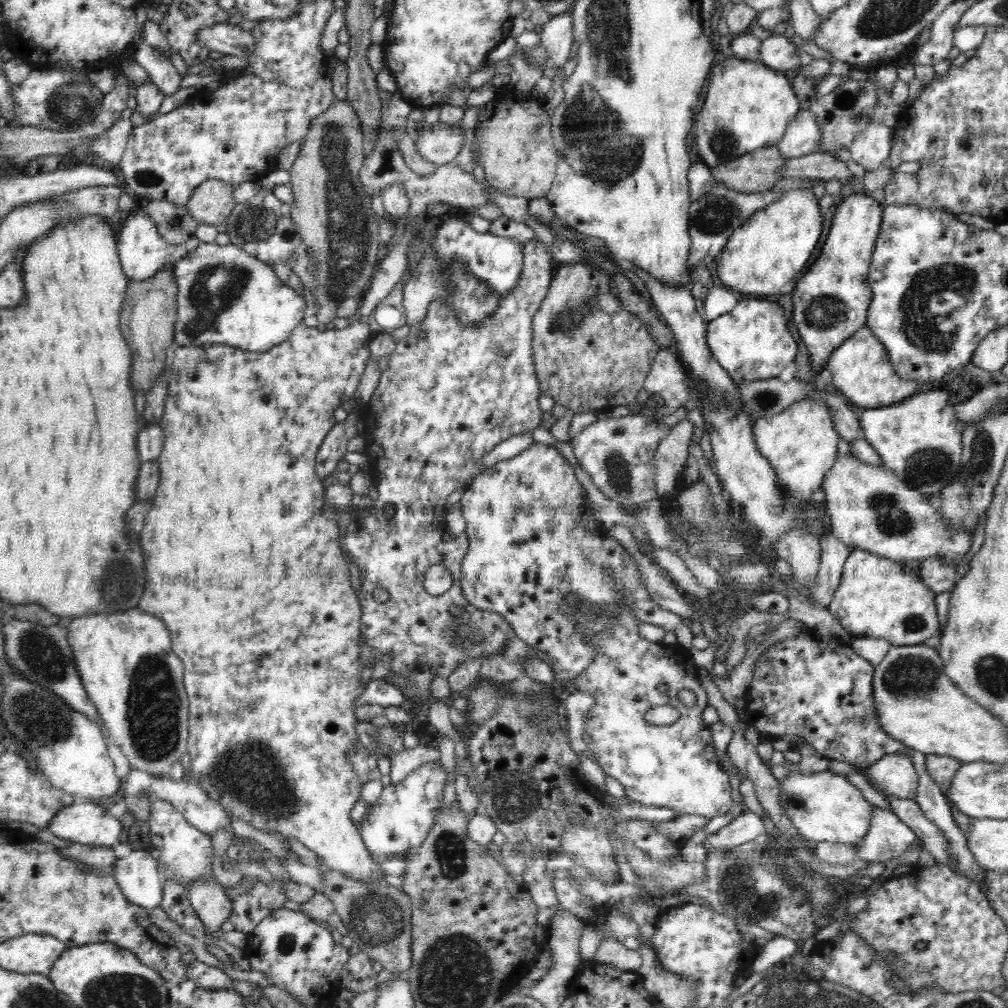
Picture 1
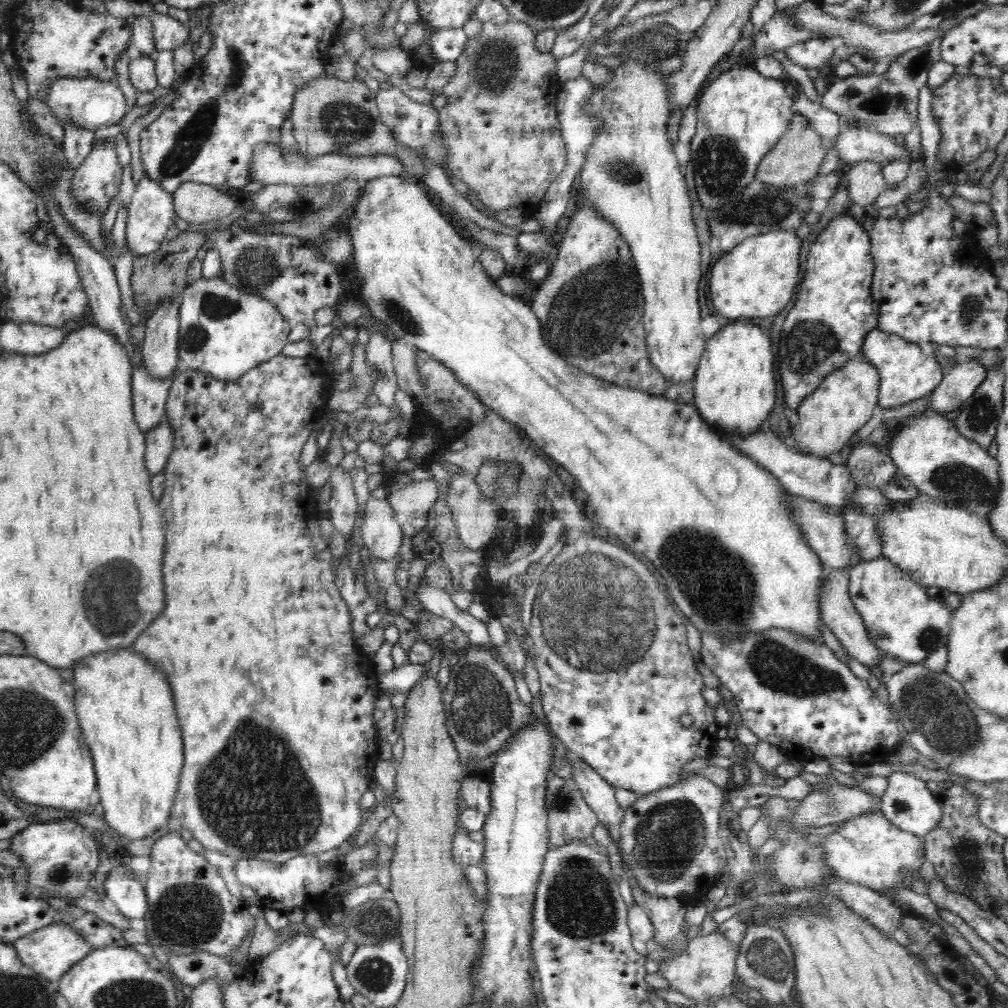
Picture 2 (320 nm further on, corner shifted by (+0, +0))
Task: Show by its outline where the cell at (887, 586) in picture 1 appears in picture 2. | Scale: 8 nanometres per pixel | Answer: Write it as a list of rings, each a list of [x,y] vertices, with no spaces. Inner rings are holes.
[[[878,557],[851,567],[849,595],[862,617],[868,635],[882,654],[909,663],[921,663],[940,646],[947,646],[953,614],[941,599],[926,593],[927,587],[911,580],[890,559]]]

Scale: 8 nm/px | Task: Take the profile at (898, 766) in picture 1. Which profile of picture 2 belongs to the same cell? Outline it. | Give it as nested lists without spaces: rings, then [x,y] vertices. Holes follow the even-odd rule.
[[[894,772],[888,777],[888,787],[880,798],[882,815],[894,826],[909,834],[914,834],[922,839],[931,834],[943,818],[942,804],[938,795],[933,795],[927,782],[916,778],[913,774],[906,772]]]

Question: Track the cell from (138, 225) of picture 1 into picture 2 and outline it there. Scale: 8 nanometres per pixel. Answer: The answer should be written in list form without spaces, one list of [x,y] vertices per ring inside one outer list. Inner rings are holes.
[[[144,174],[136,183],[127,211],[125,237],[132,254],[142,256],[158,250],[165,240],[169,226],[173,223],[172,218],[175,214],[173,196],[164,191],[160,183],[154,182],[148,175]]]

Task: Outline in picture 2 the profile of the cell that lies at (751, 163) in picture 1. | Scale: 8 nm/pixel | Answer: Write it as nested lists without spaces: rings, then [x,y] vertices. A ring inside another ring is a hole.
[[[795,114],[788,130],[780,137],[774,148],[762,158],[758,172],[756,172],[756,181],[778,188],[805,184],[819,175],[820,164],[827,156],[827,143],[814,131],[806,117]]]

